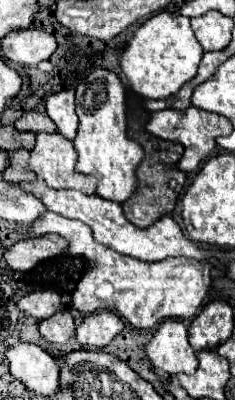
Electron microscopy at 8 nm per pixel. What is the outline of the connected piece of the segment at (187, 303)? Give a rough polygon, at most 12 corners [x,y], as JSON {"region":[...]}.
{"region":[[45,212],[29,236],[59,234],[87,272],[81,314],[115,312],[147,330],[193,318],[209,262],[141,262],[93,238],[89,226]]}

